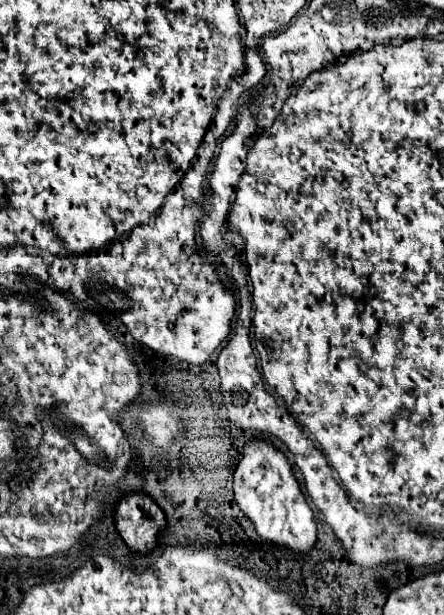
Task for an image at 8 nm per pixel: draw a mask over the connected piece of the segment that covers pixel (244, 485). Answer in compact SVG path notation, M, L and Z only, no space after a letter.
M251 441L245 445L243 459L235 469L233 491L239 509L255 525L259 537L297 553L309 553L315 547L317 525L313 521L313 511L307 505L285 455L273 445L265 441Z

